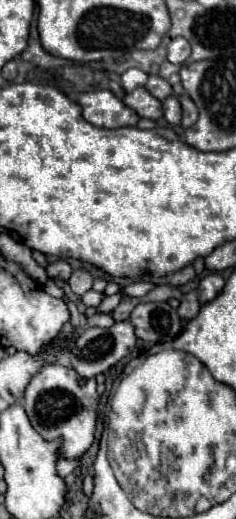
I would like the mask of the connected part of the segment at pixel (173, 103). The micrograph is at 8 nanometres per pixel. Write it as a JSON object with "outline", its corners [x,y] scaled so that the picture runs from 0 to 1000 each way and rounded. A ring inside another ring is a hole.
{"outline":[[[720,183],[686,195],[686,210],[695,210],[695,225],[720,241],[754,241],[771,229],[771,210],[763,210],[763,195],[746,183]]]}

